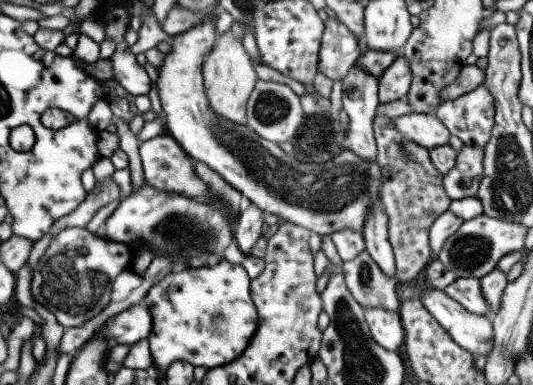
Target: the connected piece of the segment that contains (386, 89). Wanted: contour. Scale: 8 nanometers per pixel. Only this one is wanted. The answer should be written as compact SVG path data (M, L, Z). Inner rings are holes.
M398 55L379 77L379 103L393 102L403 97L410 86L411 72L407 60Z

